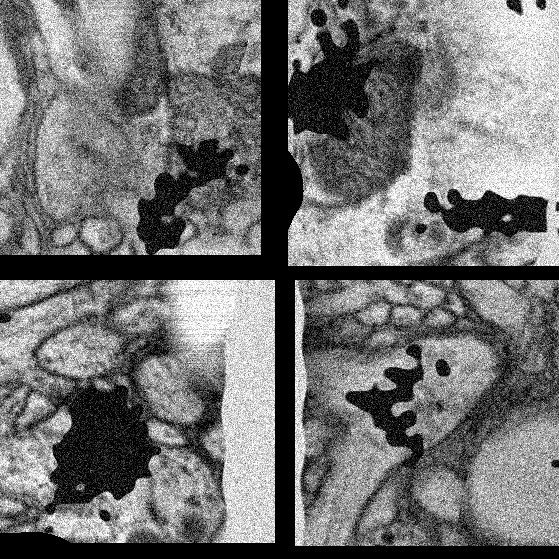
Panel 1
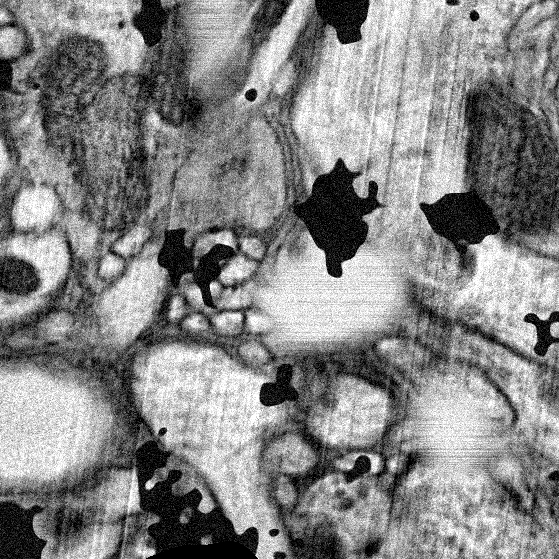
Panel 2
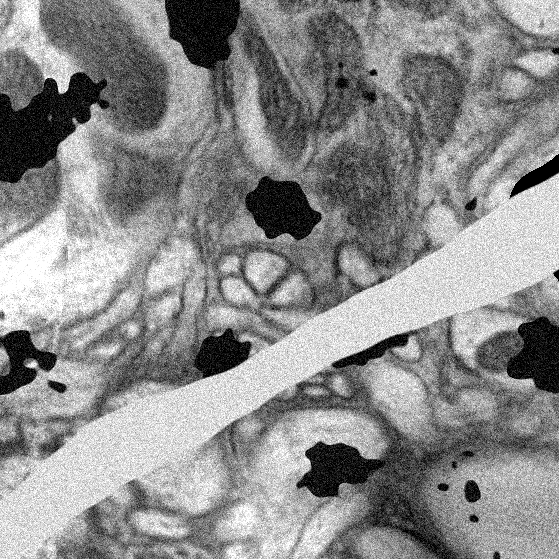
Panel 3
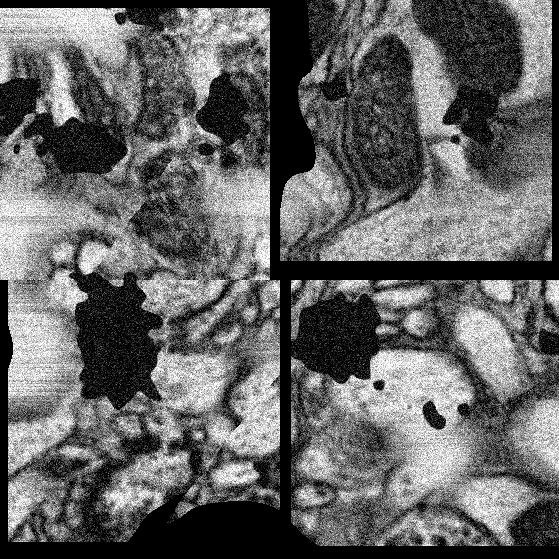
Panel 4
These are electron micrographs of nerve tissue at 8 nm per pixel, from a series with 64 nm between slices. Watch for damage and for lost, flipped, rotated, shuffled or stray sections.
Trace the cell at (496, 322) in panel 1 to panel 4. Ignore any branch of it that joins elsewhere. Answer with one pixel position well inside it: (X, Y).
(498, 361)

